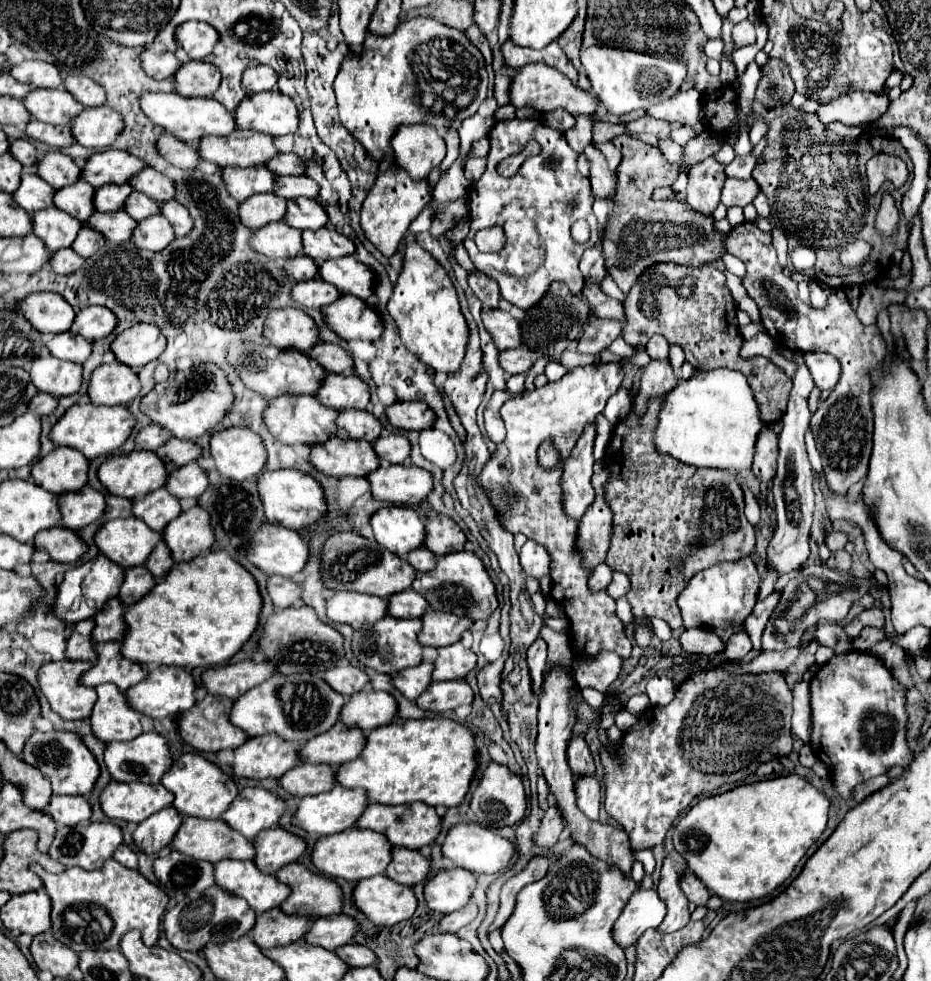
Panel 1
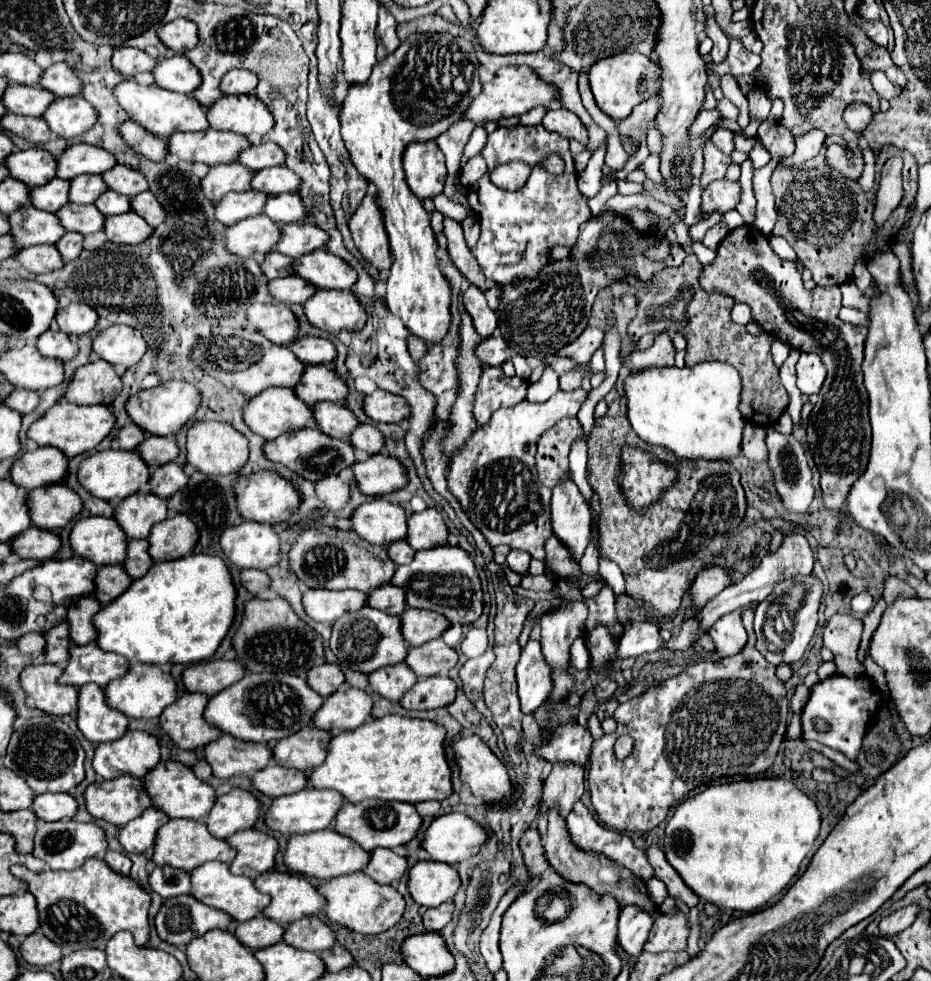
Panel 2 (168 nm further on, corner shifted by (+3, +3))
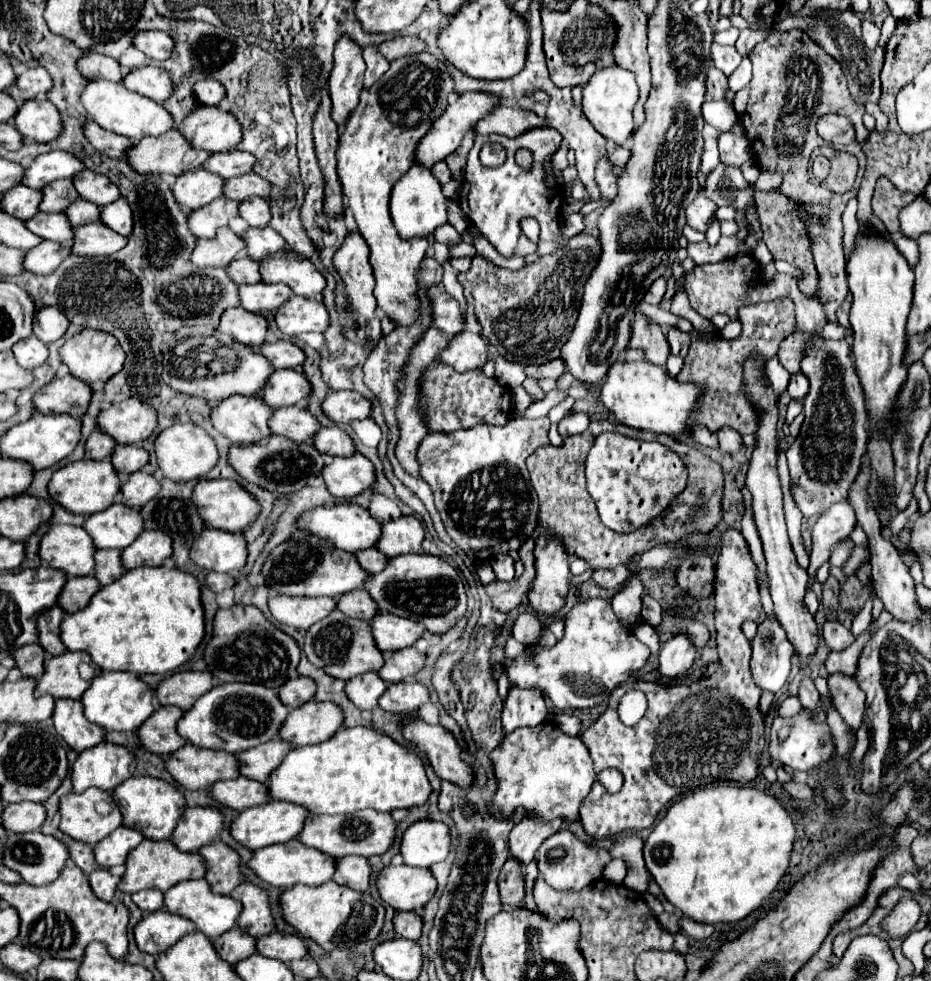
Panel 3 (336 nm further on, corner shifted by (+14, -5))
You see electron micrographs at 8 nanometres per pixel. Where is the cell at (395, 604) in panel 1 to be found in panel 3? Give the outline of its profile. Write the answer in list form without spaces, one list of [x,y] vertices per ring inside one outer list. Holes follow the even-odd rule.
[[[366,590],[360,592],[348,592],[348,596],[340,596],[336,602],[336,608],[344,612],[346,616],[360,618],[360,620],[372,620],[376,614],[376,602],[368,596]]]

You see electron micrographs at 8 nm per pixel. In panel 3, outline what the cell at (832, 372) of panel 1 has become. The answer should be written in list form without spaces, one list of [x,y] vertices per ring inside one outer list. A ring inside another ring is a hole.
[[[800,372],[800,374],[794,374],[794,376],[790,378],[788,392],[790,392],[790,396],[792,396],[794,400],[804,398],[804,396],[808,394],[808,378],[806,378],[802,372]]]

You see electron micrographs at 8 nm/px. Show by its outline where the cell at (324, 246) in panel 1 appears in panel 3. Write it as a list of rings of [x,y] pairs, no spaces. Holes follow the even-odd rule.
[[[248,228],[238,236],[244,240],[244,252],[252,260],[262,260],[264,256],[276,254],[286,248],[284,238],[280,238],[272,228]]]

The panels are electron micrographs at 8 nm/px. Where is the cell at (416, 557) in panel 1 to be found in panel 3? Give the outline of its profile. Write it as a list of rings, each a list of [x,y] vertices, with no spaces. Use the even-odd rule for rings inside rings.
[[[368,548],[364,552],[356,552],[356,558],[360,560],[360,566],[366,572],[372,572],[372,574],[382,572],[384,566],[386,566],[386,562],[388,562],[388,558],[382,552],[378,552],[376,548]]]

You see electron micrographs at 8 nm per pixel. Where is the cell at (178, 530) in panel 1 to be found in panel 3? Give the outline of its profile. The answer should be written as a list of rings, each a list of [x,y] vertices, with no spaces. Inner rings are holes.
[[[144,530],[140,536],[122,550],[122,566],[124,570],[136,566],[160,566],[164,558],[172,554],[172,540],[160,530]]]

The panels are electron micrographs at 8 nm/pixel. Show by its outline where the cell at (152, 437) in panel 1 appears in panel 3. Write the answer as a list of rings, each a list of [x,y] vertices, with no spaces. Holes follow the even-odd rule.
[[[94,430],[90,434],[90,438],[86,440],[86,458],[90,458],[90,460],[110,460],[114,446],[116,446],[116,442],[108,434]]]

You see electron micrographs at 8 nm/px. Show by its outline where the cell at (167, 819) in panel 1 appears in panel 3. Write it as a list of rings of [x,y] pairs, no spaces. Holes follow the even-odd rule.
[[[120,826],[94,846],[94,858],[100,868],[124,864],[128,852],[132,848],[136,848],[142,840],[144,840],[144,836],[140,832],[136,832],[134,828]]]

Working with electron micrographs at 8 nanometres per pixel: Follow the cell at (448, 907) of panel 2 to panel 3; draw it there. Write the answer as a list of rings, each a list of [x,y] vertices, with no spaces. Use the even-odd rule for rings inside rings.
[[[400,912],[392,918],[396,934],[408,940],[418,940],[422,934],[422,916],[416,912]]]

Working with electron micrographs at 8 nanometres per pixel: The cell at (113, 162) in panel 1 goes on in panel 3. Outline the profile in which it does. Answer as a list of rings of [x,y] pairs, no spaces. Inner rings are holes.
[[[52,150],[48,154],[40,154],[26,170],[22,184],[34,190],[40,190],[42,186],[60,180],[60,178],[72,178],[76,172],[80,172],[84,164],[74,158],[68,152]]]

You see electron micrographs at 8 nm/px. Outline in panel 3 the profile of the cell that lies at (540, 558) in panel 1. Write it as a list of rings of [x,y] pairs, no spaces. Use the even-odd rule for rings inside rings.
[[[504,554],[504,556],[494,556],[490,560],[492,568],[494,568],[494,574],[498,580],[512,580],[514,578],[514,560]]]

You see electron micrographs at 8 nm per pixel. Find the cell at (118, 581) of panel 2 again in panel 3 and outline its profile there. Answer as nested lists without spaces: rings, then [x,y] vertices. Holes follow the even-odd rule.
[[[78,576],[78,578],[68,578],[64,584],[64,592],[60,596],[60,608],[66,614],[74,614],[78,610],[82,610],[90,598],[94,596],[94,592],[98,590],[98,582],[92,576]]]

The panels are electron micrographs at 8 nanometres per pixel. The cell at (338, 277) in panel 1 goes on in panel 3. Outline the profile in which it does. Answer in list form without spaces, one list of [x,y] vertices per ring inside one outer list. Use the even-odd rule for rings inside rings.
[[[290,250],[276,252],[276,256],[260,260],[260,274],[264,282],[284,282],[294,294],[304,298],[320,298],[326,286],[324,276],[314,268],[314,264]]]

